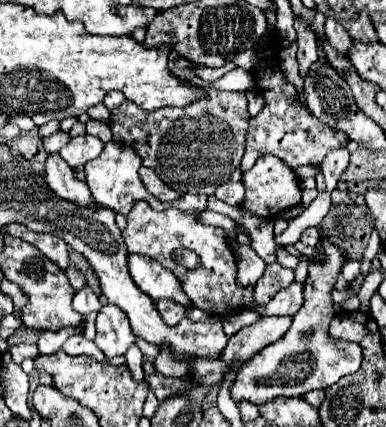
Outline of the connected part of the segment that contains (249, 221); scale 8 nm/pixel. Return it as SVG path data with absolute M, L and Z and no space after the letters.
M239 211L239 223L249 231L249 237L253 241L253 249L257 255L269 265L277 261L275 255L275 235L273 235L273 219L261 219L257 215Z

